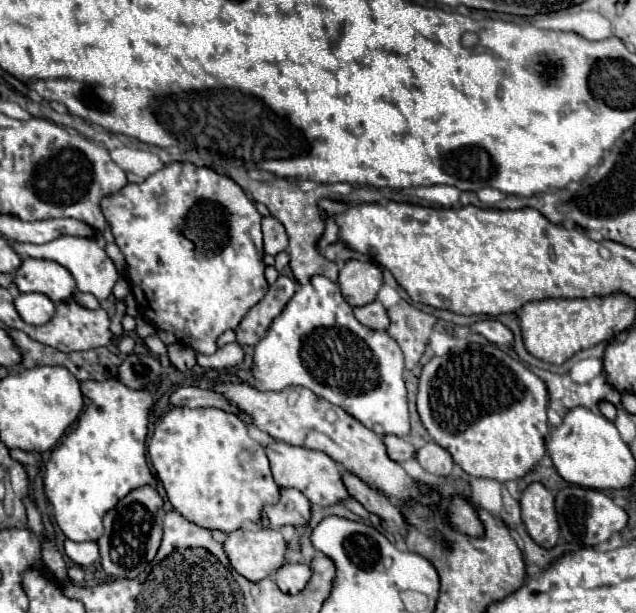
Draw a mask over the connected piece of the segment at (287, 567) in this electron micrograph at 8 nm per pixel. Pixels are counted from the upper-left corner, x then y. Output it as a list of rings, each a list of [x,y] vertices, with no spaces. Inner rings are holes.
[[[286,562],[284,566],[280,566],[274,572],[274,576],[276,576],[276,584],[282,592],[298,594],[308,584],[308,580],[312,576],[312,570],[310,570],[310,566],[304,566],[304,564]]]

